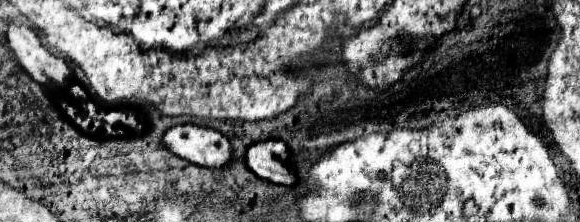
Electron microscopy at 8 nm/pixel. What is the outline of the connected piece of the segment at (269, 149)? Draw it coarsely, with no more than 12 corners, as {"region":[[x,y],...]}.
{"region":[[259,141],[245,151],[263,179],[295,185],[283,141]]}

